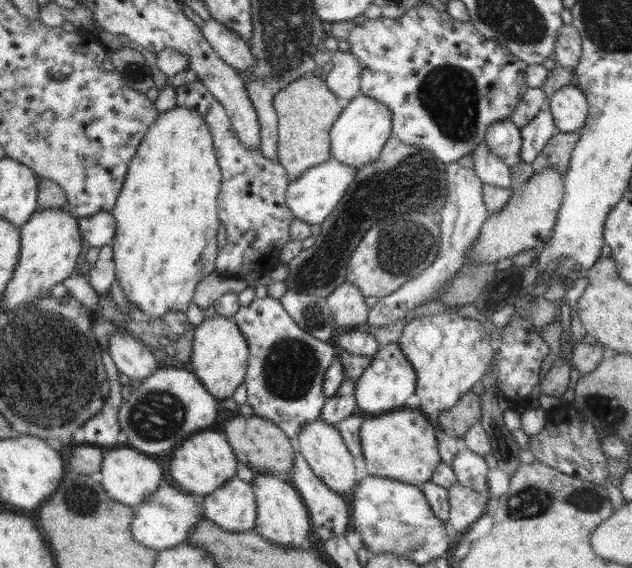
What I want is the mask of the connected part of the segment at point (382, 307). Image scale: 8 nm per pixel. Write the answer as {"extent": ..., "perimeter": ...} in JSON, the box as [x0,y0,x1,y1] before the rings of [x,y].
{"extent":[366,154,489,328],"perimeter":[[[473,154],[465,155],[457,162],[446,164],[447,194],[445,204],[441,207],[440,249],[435,260],[421,274],[414,279],[403,283],[399,289],[391,294],[381,297],[379,301],[368,310],[366,323],[379,328],[387,327],[397,320],[403,320],[408,312],[416,306],[421,306],[428,300],[432,300],[438,290],[448,284],[448,280],[456,275],[456,272],[468,260],[468,252],[478,239],[481,228],[489,216],[483,200],[483,182],[475,174],[473,169]]]}

